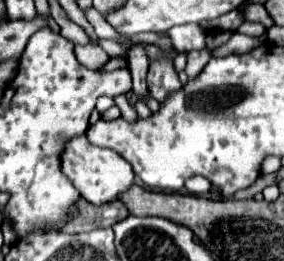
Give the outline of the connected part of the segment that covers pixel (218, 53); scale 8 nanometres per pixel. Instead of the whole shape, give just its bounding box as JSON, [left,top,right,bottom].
[212,32,268,57]

